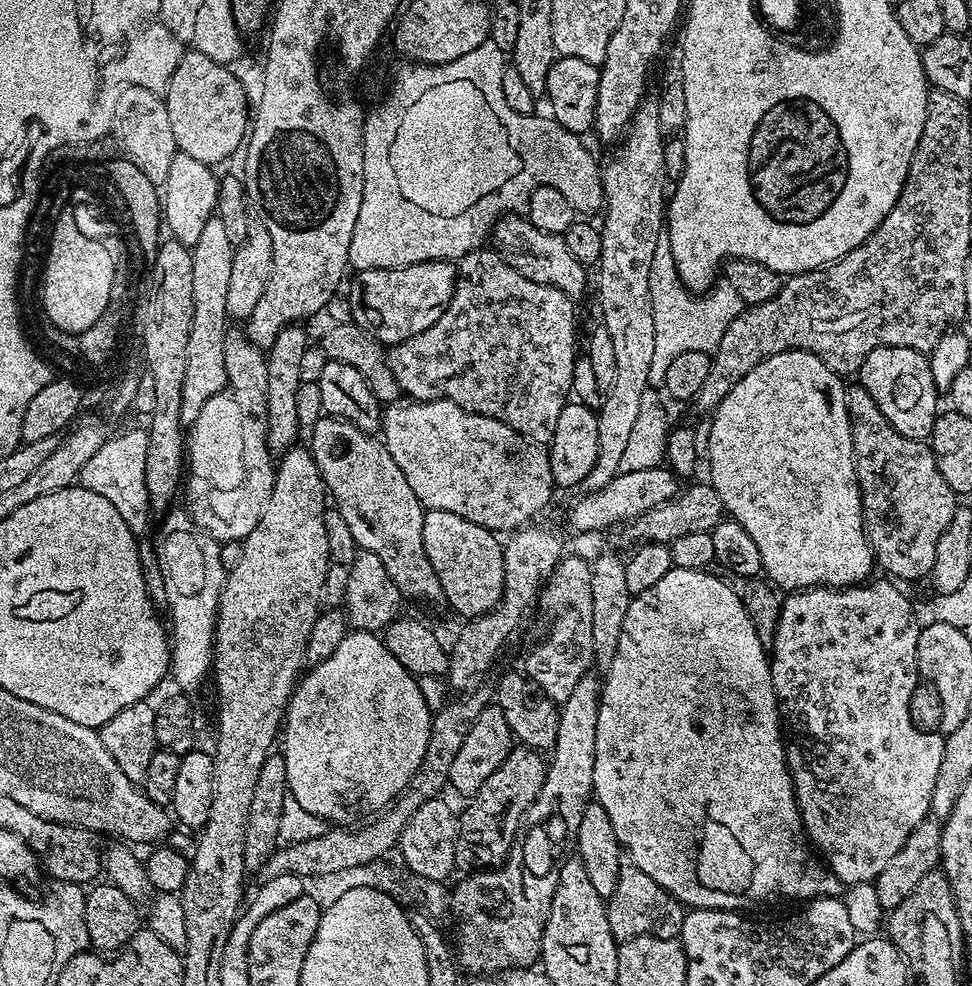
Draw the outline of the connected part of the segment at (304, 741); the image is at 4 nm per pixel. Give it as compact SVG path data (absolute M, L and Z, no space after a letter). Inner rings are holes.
M359 630L348 634L338 646L336 652L325 658L321 664L315 665L312 673L307 676L308 673L295 689L286 709L286 727L282 732L282 744L284 740L282 755L286 762L286 778L288 779L291 799L296 800L305 812L309 812L325 822L333 820L336 823L333 825L336 826L348 826L346 824L350 823L359 812L379 814L385 811L389 804L395 801L400 793L412 783L412 778L415 776L417 768L423 764L424 755L428 749L433 713L429 711L427 702L423 700L417 684L417 677L410 675L402 666L402 662L398 662L398 658L394 658L394 654L390 654L390 650L379 635Z

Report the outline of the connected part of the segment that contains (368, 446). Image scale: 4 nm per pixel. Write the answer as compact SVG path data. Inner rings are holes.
M327 414L321 416L318 423L311 425L310 432L310 451L324 480L327 495L336 499L335 507L342 514L342 518L346 518L346 526L350 526L350 534L354 534L357 549L378 554L382 566L386 566L386 574L394 578L394 586L398 586L405 601L439 601L444 591L438 582L438 574L434 574L434 566L430 566L430 558L426 558L426 546L422 542L422 522L426 509L411 490L410 483L398 468L398 463L394 462L383 439Z

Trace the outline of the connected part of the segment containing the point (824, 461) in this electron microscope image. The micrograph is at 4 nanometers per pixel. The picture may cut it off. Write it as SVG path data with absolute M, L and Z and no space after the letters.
M809 352L774 354L759 368L750 370L750 374L746 374L746 378L742 378L742 382L738 382L734 390L730 390L730 394L726 394L726 398L711 417L712 429L708 432L706 460L712 463L712 489L718 494L718 498L722 498L725 513L731 519L737 520L746 530L746 534L750 534L750 538L754 538L754 546L758 546L758 554L762 554L763 575L769 581L772 579L778 587L788 588L784 590L851 588L865 583L873 575L871 572L874 551L864 519L864 499L860 496L860 481L856 479L856 451L852 445L852 423L848 417L848 393L846 384L840 380L843 379L837 373L831 372L818 357Z

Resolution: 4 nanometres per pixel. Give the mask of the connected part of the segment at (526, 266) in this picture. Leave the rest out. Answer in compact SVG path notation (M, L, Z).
M520 214L501 215L490 235L495 251L505 264L528 276L530 282L545 284L562 290L565 296L579 298L588 284L586 268L567 249L563 235L552 235L534 226L528 218Z

